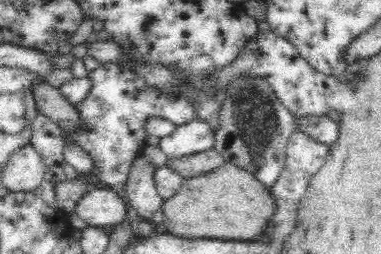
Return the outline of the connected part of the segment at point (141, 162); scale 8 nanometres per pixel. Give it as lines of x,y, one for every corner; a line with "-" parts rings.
140,154
129,171
122,195
135,220
149,221
162,208
164,199
158,194
152,177
155,169

